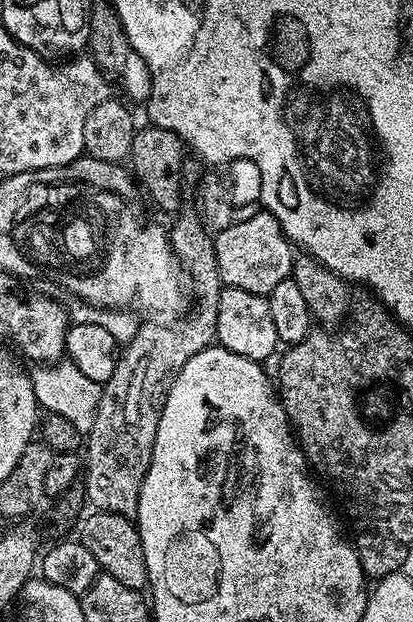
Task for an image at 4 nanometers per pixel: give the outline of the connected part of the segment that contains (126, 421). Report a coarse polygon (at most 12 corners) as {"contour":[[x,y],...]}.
{"contour":[[203,221],[170,246],[188,319],[125,343],[84,438],[84,498],[134,516],[180,369],[213,345],[219,266]]}

